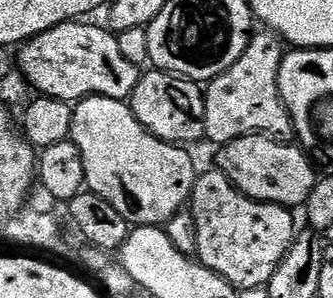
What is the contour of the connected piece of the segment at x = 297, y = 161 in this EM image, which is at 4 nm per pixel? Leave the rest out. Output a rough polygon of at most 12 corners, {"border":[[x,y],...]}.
{"border":[[249,134],[217,153],[239,194],[302,208],[316,166],[301,146]]}

